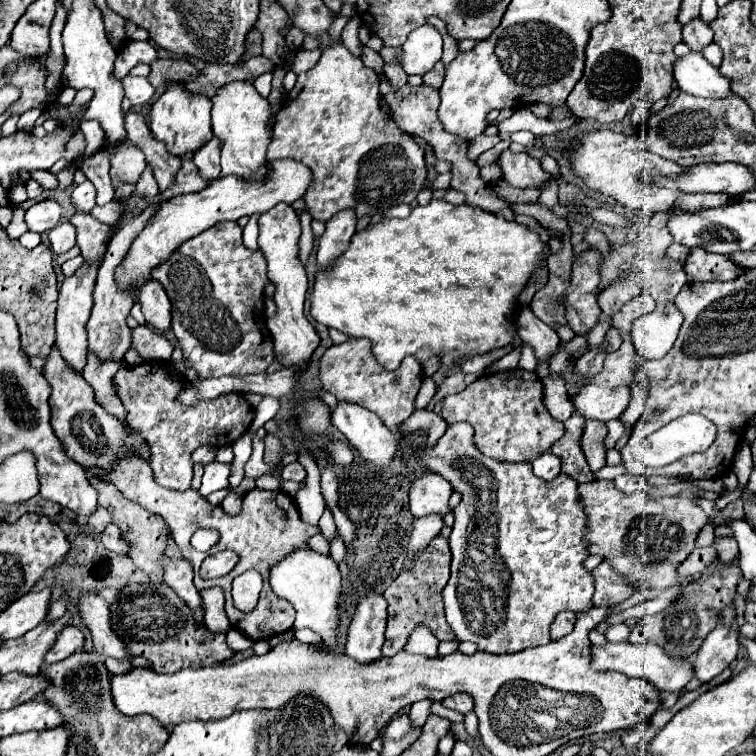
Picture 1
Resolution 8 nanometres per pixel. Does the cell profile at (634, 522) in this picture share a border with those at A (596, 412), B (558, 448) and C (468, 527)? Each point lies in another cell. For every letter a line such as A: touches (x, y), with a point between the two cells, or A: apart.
A: apart
B: touches (587, 483)
C: touches (587, 518)

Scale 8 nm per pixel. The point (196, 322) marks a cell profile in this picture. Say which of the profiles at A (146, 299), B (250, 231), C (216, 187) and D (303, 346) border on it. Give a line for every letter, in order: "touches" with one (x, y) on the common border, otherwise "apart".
A: touches (168, 298)
B: touches (245, 243)
C: touches (189, 239)
D: touches (271, 337)

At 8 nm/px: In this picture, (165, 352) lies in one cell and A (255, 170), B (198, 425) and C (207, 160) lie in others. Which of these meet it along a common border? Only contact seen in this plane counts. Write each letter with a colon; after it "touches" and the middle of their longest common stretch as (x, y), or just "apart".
A: apart
B: touches (157, 359)
C: apart

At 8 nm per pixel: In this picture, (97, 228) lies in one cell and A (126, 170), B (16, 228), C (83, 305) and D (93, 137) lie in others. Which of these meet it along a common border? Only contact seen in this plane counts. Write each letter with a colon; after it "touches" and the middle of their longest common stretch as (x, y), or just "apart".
A: apart
B: apart
C: touches (91, 262)
D: apart

